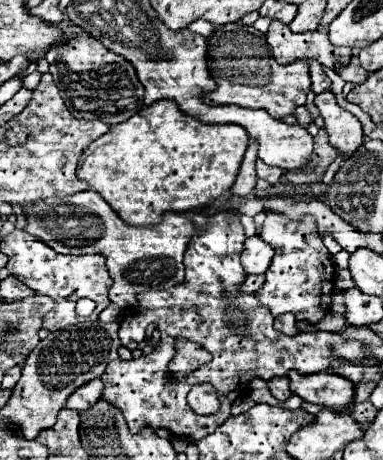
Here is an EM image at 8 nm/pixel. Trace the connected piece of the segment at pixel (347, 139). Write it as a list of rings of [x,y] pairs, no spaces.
[[[332,92],[318,94],[314,104],[324,118],[324,130],[328,132],[330,146],[336,148],[344,158],[352,156],[364,144],[364,134],[358,118],[342,110],[336,104],[336,96]]]

